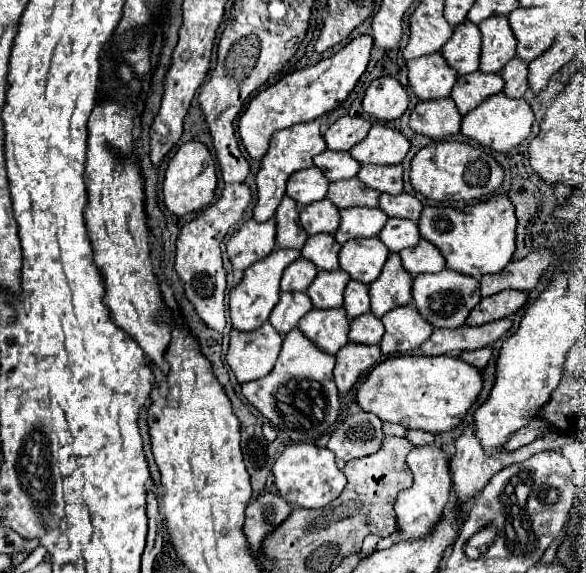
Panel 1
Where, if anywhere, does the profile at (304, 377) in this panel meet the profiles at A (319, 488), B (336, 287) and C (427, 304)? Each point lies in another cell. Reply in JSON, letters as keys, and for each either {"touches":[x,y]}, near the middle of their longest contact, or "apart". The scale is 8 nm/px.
{"A":{"touches":[301,442]},"B":"apart","C":"apart"}

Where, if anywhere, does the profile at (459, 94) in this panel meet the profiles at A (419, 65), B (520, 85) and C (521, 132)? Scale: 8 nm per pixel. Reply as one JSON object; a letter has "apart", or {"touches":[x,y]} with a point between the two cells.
{"A":{"touches":[453,85]},"B":{"touches":[503,81]},"C":{"touches":[481,101]}}

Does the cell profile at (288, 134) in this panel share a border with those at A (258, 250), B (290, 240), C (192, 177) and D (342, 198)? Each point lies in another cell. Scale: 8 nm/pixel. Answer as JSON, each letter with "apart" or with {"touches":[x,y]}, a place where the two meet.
{"A":{"touches":[263,221]},"B":{"touches":[278,205]},"C":"apart","D":"apart"}

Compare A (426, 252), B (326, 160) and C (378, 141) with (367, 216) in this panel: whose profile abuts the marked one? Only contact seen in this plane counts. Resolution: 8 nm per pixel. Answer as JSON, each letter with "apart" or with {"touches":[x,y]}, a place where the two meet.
{"A":"apart","B":"apart","C":"apart"}

